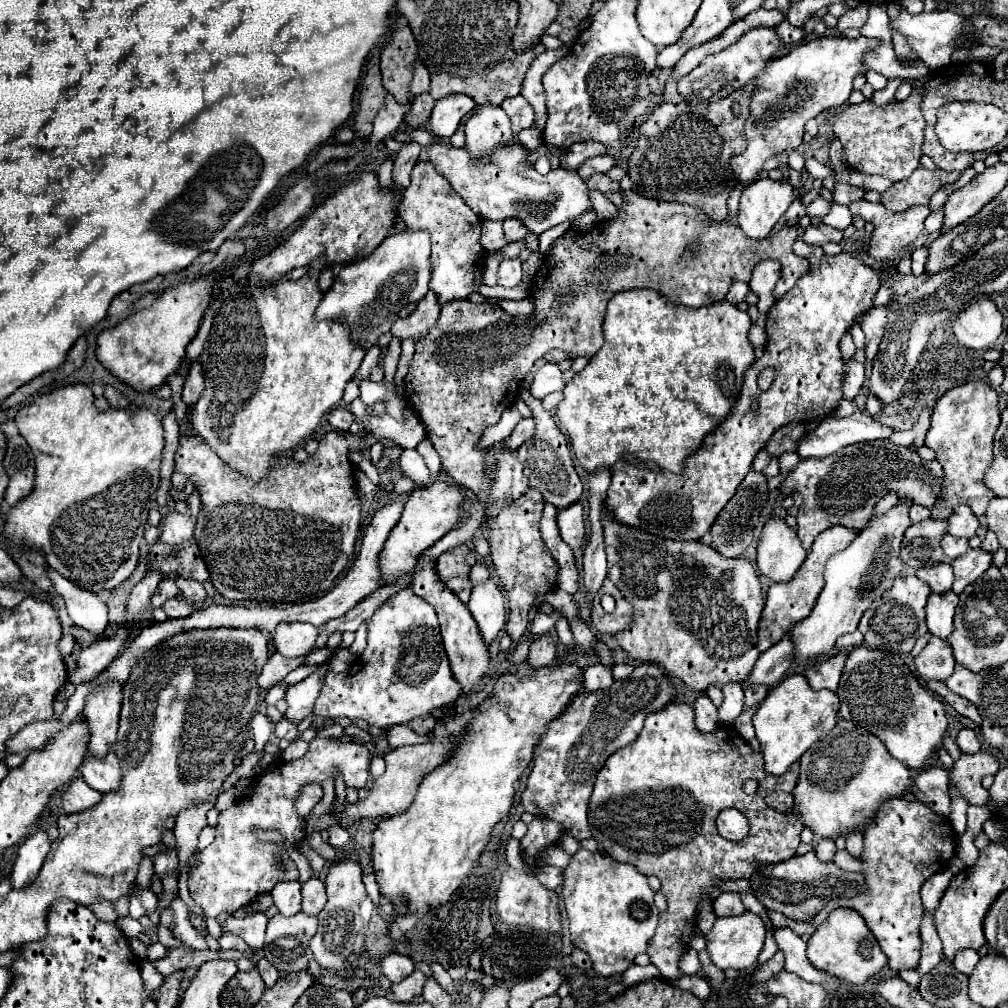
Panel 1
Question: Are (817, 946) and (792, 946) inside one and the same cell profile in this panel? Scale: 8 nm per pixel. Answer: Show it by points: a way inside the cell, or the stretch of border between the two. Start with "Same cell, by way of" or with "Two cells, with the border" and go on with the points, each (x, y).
Two cells, with the border (807, 944), (806, 956), (808, 960), (817, 969), (823, 970), (830, 974), (830, 976), (839, 978), (841, 981)

